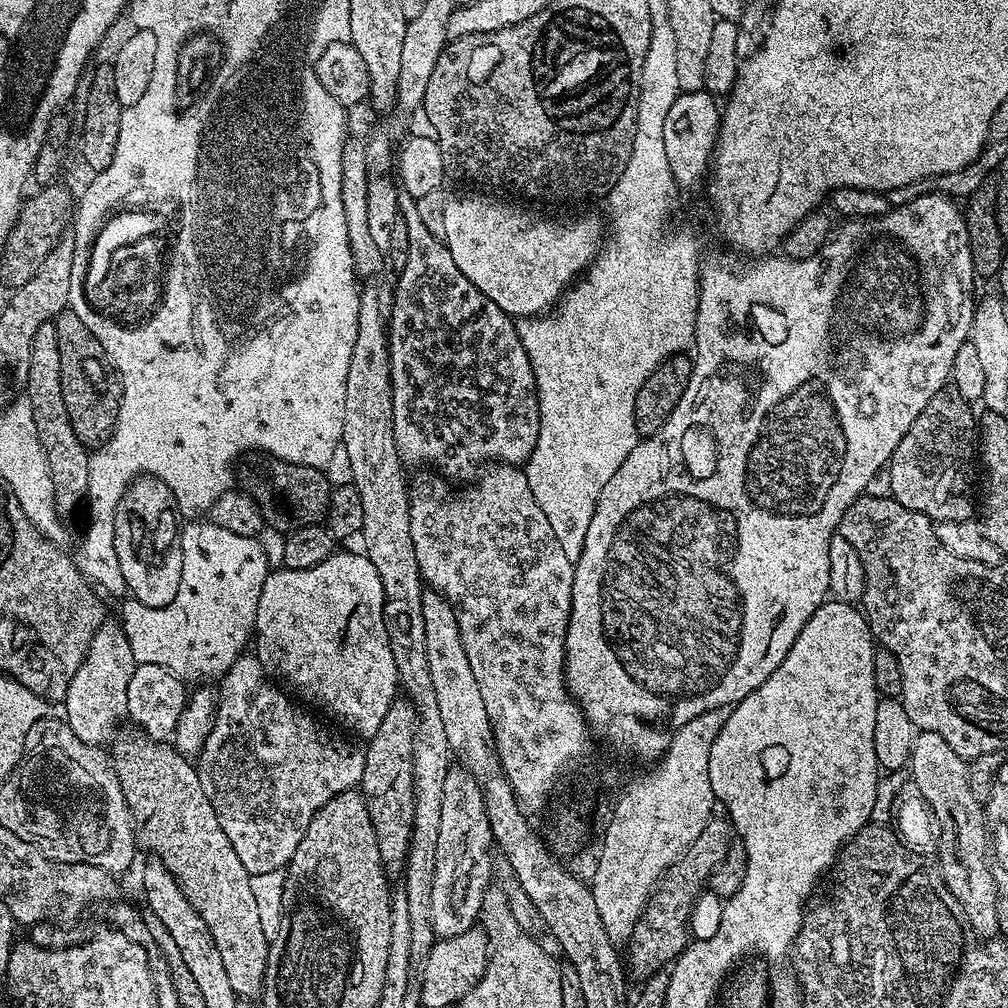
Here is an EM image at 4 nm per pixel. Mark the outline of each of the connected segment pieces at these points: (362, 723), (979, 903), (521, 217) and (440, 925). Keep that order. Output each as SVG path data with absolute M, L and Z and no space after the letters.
M333 551L318 566L306 570L284 566L281 572L269 571L262 586L262 598L258 598L254 655L269 677L281 676L293 693L301 692L326 715L333 716L340 724L352 724L358 735L370 738L378 734L386 710L398 698L398 681L386 634L382 578L374 570L374 562L357 552Z
M920 732L912 743L911 783L922 790L934 810L940 827L938 867L950 894L962 906L969 928L980 938L992 938L1000 932L1000 915L996 905L996 877L990 864L990 839L981 827L980 810L968 789L962 769L950 742L933 732Z
M449 195L443 241L458 270L494 306L513 318L535 318L555 309L569 285L596 259L602 232L600 236L599 226L584 220L577 224L536 220L534 213L488 196Z
M460 766L449 767L442 786L442 822L438 825L434 880L430 886L430 922L438 938L457 936L477 925L488 883L494 880L492 852L494 841L484 789L471 772Z

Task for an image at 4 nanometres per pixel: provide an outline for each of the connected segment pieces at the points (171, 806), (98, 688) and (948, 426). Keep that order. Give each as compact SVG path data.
M132 732L115 737L110 755L132 815L136 843L170 870L202 922L206 922L237 997L259 997L264 991L270 942L266 930L262 930L250 886L252 877L234 854L234 846L230 846L230 838L226 838L226 830L222 830L222 822L218 822L218 814L210 798L206 798L206 790L202 790L200 774L193 763L175 747Z
M116 622L103 624L94 634L74 678L70 678L70 686L62 701L63 719L70 726L70 730L74 730L78 738L82 738L84 744L104 746L113 739L117 731L116 723L125 719L128 710L126 690L130 686L130 678L136 666L132 643L123 627Z
M951 386L938 390L938 394L926 402L922 414L914 418L910 430L906 430L902 442L898 442L886 465L892 487L891 499L906 506L906 510L926 514L934 522L962 522L977 515L977 501L976 504L972 501L972 475L978 472L978 416L975 411L972 413L972 408L970 401L962 398L962 394L958 394L958 390Z

